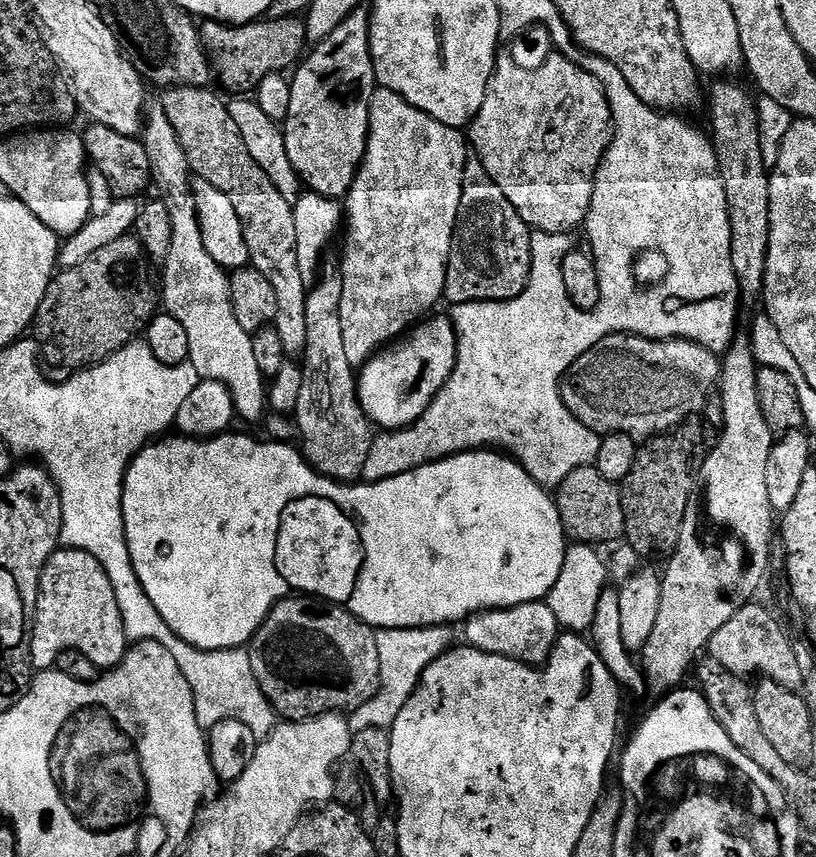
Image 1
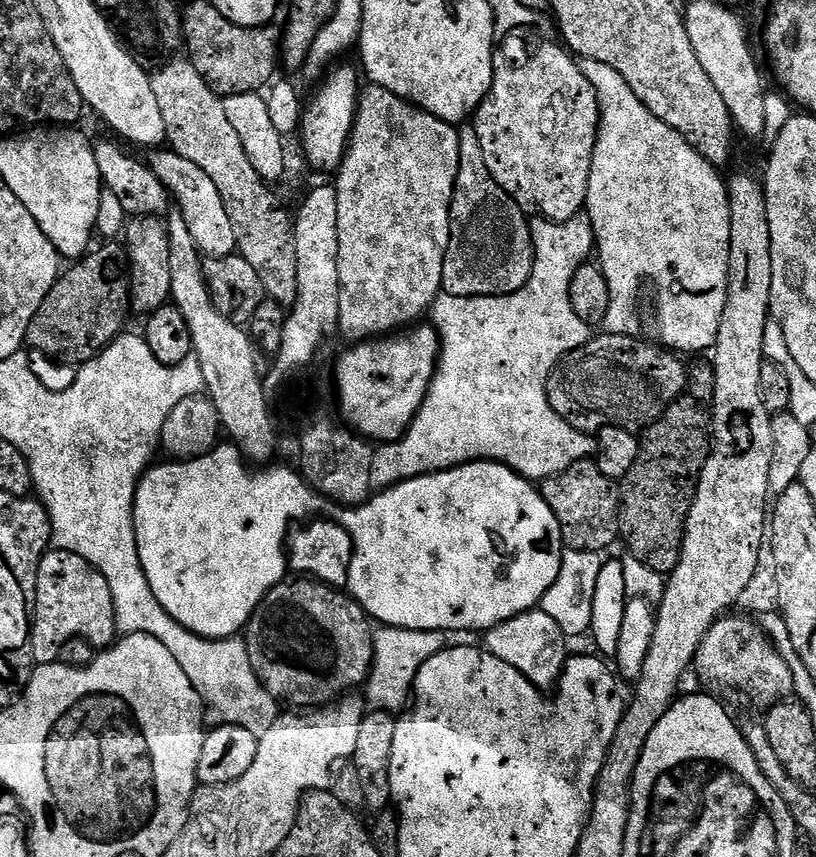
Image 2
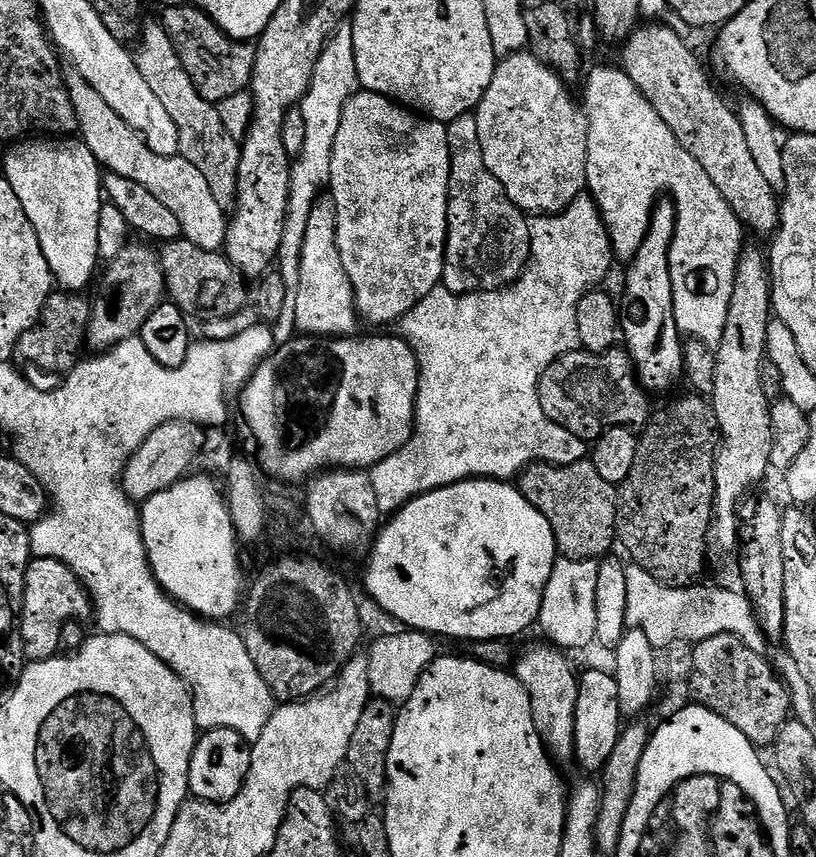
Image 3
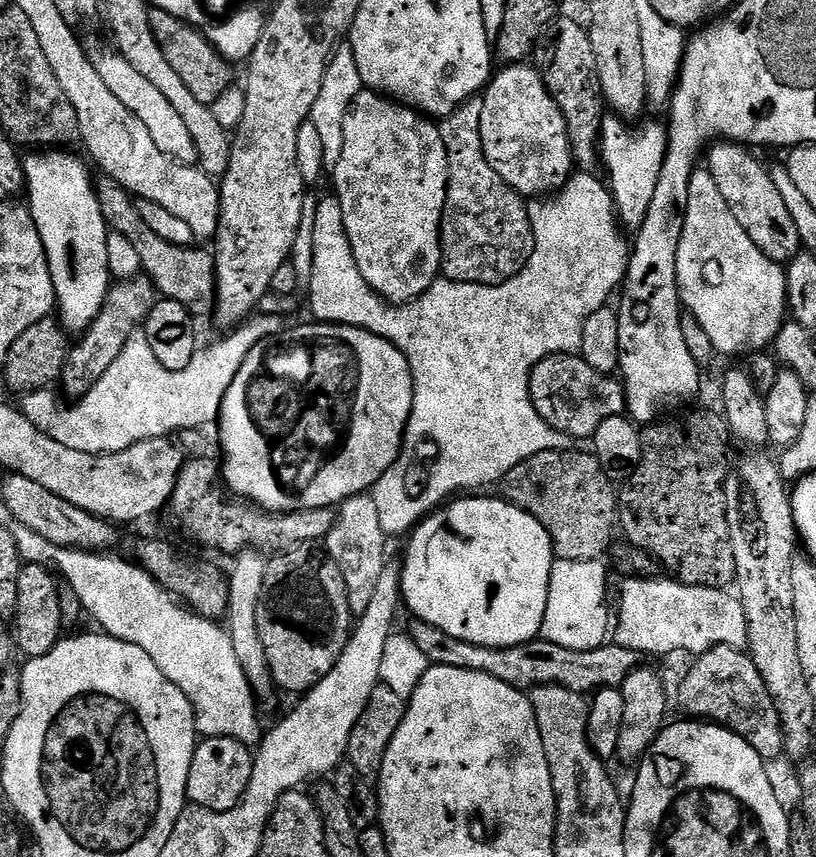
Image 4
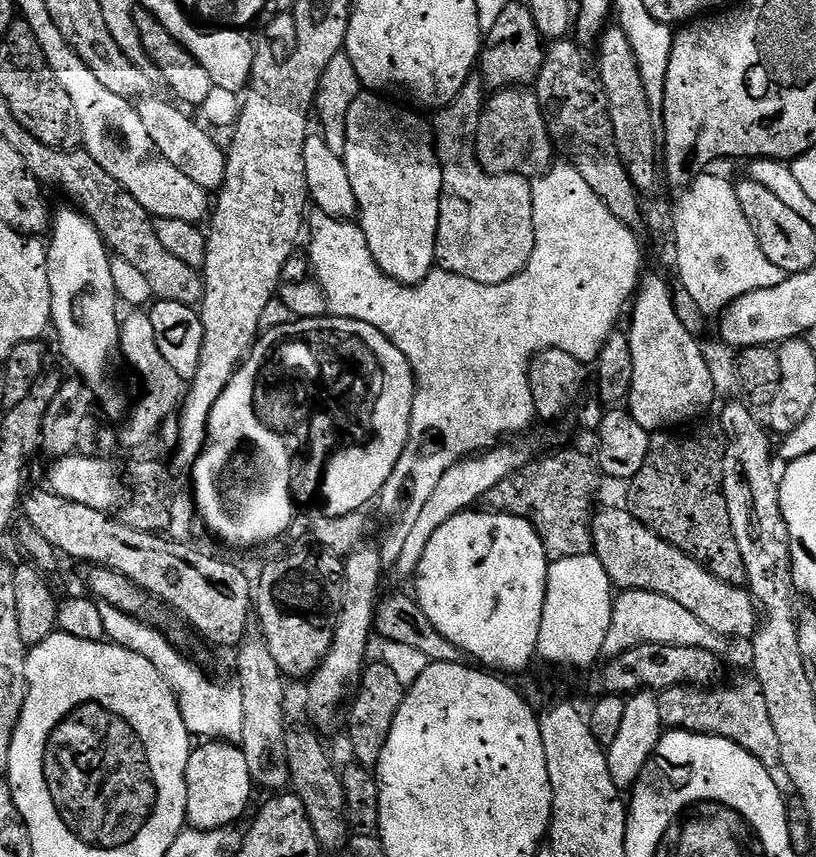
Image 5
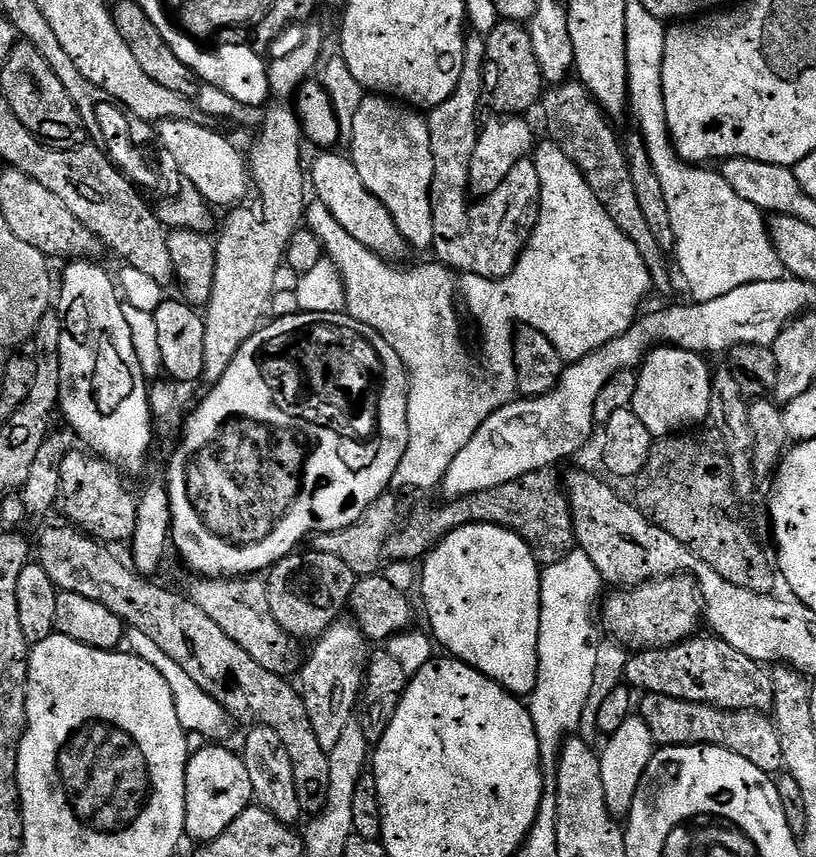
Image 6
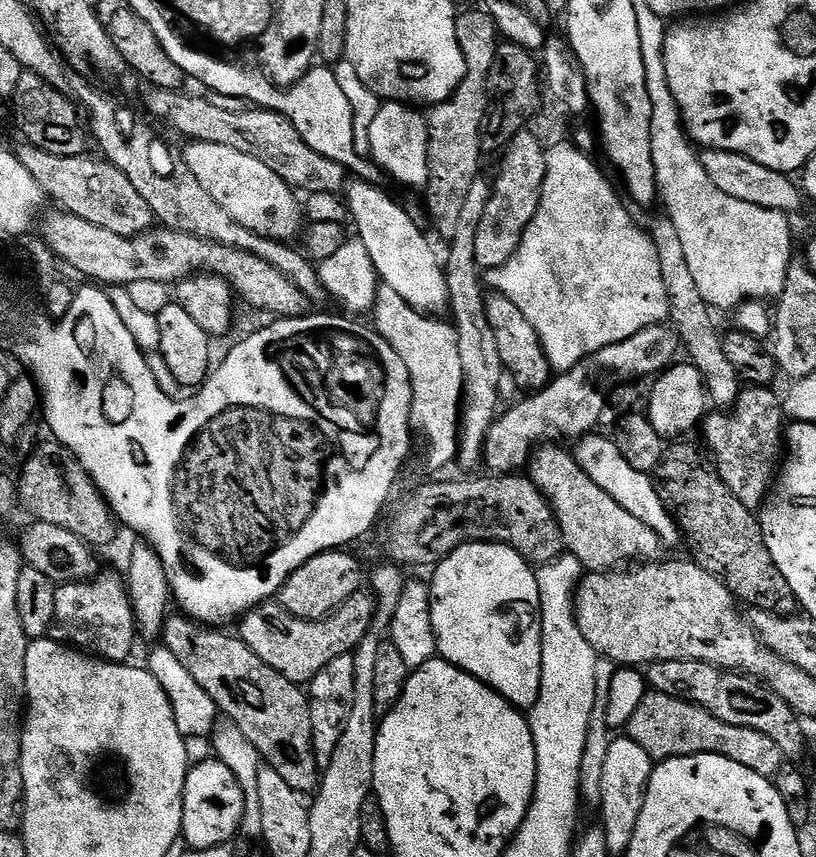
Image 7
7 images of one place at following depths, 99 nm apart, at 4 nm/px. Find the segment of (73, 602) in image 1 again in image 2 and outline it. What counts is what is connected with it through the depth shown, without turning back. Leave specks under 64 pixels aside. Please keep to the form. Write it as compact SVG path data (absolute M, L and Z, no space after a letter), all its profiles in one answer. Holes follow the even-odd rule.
M49 550L38 566L36 602L30 617L30 656L37 665L55 664L66 642L82 639L103 650L117 639L116 611L110 586L86 558L73 552Z

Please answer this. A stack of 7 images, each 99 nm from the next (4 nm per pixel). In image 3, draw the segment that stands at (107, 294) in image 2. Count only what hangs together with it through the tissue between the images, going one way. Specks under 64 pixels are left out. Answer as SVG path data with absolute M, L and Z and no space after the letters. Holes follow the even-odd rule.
M53 291L40 311L36 325L26 330L16 344L16 356L44 372L67 374L74 371L86 352L87 326L91 318L92 305L84 298L75 292Z

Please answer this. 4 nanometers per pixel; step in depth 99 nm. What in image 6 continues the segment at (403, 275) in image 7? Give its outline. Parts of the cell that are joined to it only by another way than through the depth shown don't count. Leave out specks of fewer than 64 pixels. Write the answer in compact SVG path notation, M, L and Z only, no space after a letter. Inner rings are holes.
M324 150L319 153L320 157L312 164L312 172L310 168L310 188L314 193L315 199L321 200L324 205L334 214L334 218L338 218L338 226L342 226L342 230L346 230L346 234L350 234L350 238L358 238L358 242L362 242L362 246L366 246L371 252L377 252L379 256L383 256L389 262L396 262L403 252L406 252L406 245L400 231L397 230L392 222L391 216L388 215L380 203L378 198L374 198L374 194L370 194L366 190L366 186L362 182L362 178L358 178L358 170L353 166L351 159L347 155L339 156L339 151Z

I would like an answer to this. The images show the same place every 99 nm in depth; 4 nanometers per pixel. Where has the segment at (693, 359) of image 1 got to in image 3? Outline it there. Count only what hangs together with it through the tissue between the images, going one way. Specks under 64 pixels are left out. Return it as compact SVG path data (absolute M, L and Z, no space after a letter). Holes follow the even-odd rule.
M620 346L605 352L603 356L596 356L593 352L581 350L558 358L542 374L538 394L546 418L550 418L550 422L570 430L570 434L574 434L579 440L585 442L599 440L602 433L608 432L612 428L643 430L648 427L654 416L654 407L652 408L651 402L648 401L649 393L636 374L636 366L632 363L632 357Z

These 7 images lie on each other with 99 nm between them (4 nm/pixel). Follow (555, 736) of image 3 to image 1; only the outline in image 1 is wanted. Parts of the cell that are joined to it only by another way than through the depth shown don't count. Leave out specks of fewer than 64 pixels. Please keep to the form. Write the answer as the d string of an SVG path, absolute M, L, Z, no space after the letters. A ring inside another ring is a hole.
M546 602L499 608L493 612L480 612L476 616L468 617L463 628L464 636L468 639L465 640L467 647L537 666L542 666L548 661L556 641L562 635L558 618L554 618L554 610L550 610Z

